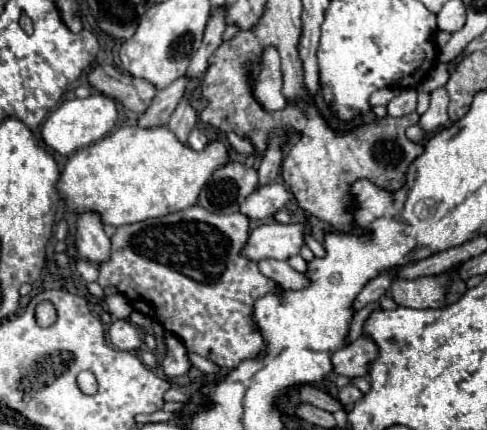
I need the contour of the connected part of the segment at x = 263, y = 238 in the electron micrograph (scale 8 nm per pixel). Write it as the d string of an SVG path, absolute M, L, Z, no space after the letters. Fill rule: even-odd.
M260 224L268 228L254 228L248 236L246 246L242 248L242 256L252 262L260 262L264 258L288 260L290 256L300 252L304 244L304 226L302 224Z

